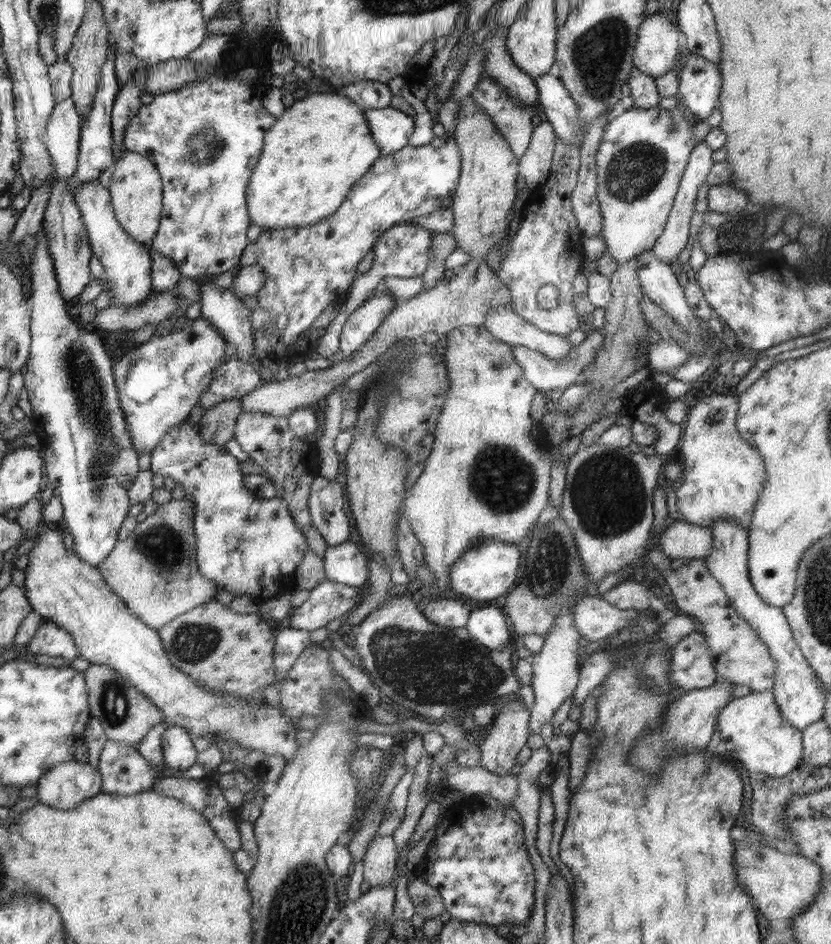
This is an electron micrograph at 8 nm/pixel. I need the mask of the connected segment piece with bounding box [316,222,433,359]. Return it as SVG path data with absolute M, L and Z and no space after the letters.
M401 222L387 228L374 243L371 252L373 252L373 263L368 272L359 274L353 280L350 288L345 292L342 299L341 311L334 318L333 322L325 328L324 334L319 338L320 344L317 347L317 353L324 358L329 359L332 354L339 350L339 338L344 324L351 314L354 314L363 302L369 299L377 292L378 284L386 277L414 278L422 276L429 263L429 254L431 251L433 231L422 228L410 222Z

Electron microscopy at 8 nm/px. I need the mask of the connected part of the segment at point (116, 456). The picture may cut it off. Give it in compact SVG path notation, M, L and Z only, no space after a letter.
M43 224L41 229L36 234L37 245L34 250L27 250L27 261L31 272L31 294L28 299L32 303L32 346L31 358L28 359L28 366L23 372L25 380L24 388L28 390L28 402L32 405L32 416L30 424L34 428L34 433L38 435L38 439L42 442L42 458L44 464L45 480L50 481L50 484L58 490L58 496L63 504L63 520L68 528L68 532L74 539L73 551L83 560L87 561L94 567L98 568L100 563L103 563L107 556L111 554L115 548L115 544L119 543L119 531L126 522L128 510L131 506L129 497L132 483L135 482L136 475L139 475L139 450L134 447L134 441L131 436L131 428L128 426L127 414L123 410L123 404L119 396L119 390L116 389L115 375L112 365L112 358L106 352L104 343L100 339L100 334L91 328L87 328L79 323L77 317L72 311L71 305L64 300L61 290L59 289L58 277L55 273L54 262L50 255L50 244L47 243L47 232L43 232Z

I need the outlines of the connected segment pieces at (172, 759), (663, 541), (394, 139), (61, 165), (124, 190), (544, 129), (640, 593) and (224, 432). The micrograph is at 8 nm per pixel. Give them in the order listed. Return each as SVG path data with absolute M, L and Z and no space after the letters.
M169 725L163 734L163 757L166 768L180 773L196 764L196 750L184 727Z
M676 520L670 528L665 528L657 543L664 556L671 559L705 559L713 545L712 530Z
M392 106L363 109L363 113L381 156L394 154L408 145L415 127L412 116Z
M71 98L56 103L47 124L46 143L55 173L62 180L76 172L82 123L81 114Z
M124 149L111 170L113 174L109 189L115 216L132 237L142 244L149 244L159 230L162 214L163 184L156 166L147 156Z
M542 120L534 127L526 154L519 158L519 175L525 178L527 190L535 191L540 183L545 183L551 169L552 143L554 142L553 126Z
M624 581L610 589L602 598L620 610L647 611L658 605L650 587L639 581Z
M238 399L220 402L206 409L199 422L204 442L223 446L232 440L240 414L242 414L242 403Z

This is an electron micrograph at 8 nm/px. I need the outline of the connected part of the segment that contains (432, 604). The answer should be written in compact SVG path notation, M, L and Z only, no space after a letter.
M423 597L417 605L430 622L446 628L466 626L470 611L461 601L448 598Z

